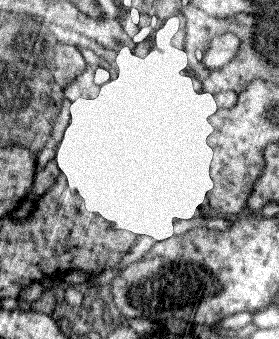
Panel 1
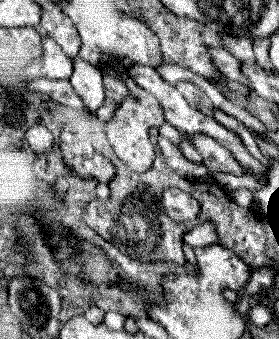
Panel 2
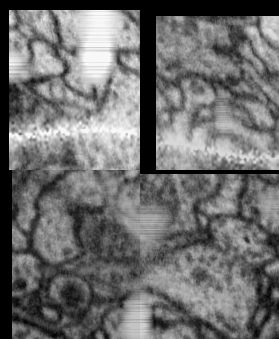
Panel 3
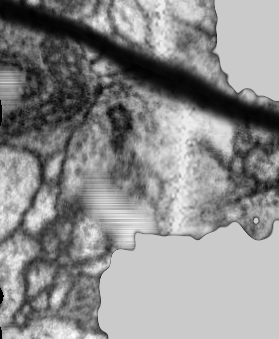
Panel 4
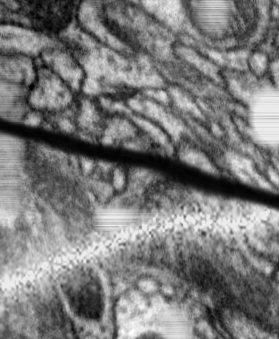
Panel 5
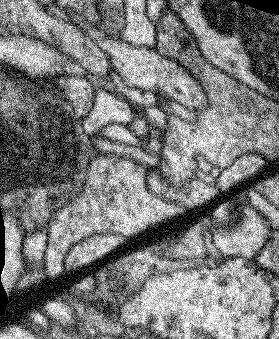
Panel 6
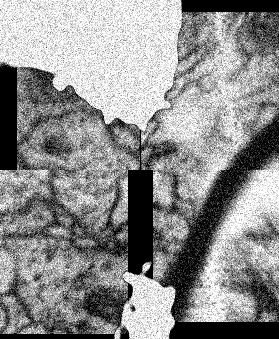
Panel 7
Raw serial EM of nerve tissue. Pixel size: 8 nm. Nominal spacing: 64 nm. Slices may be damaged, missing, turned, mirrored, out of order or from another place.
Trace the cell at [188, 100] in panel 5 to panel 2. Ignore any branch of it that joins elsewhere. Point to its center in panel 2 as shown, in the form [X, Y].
[194, 95]

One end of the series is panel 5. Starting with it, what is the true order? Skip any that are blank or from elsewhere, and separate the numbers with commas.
5, 2, 3, 6, 4, 7, 1

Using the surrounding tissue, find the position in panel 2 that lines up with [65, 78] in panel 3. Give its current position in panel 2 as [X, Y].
[76, 84]

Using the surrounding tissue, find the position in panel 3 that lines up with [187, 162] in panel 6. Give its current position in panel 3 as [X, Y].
[129, 104]

